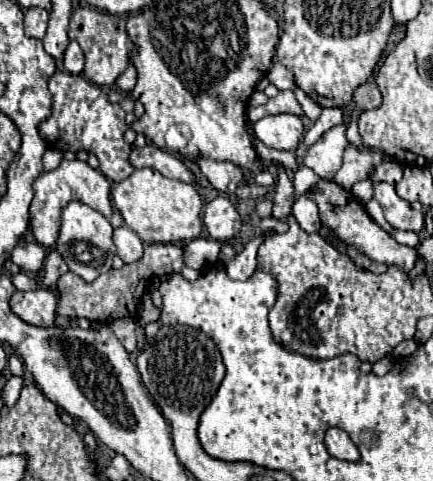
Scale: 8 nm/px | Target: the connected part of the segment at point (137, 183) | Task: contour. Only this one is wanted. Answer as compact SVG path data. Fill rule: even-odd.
M140 168L126 180L112 188L114 208L122 214L128 228L132 228L144 242L180 242L194 240L202 232L202 200L192 184L162 176L158 170Z

